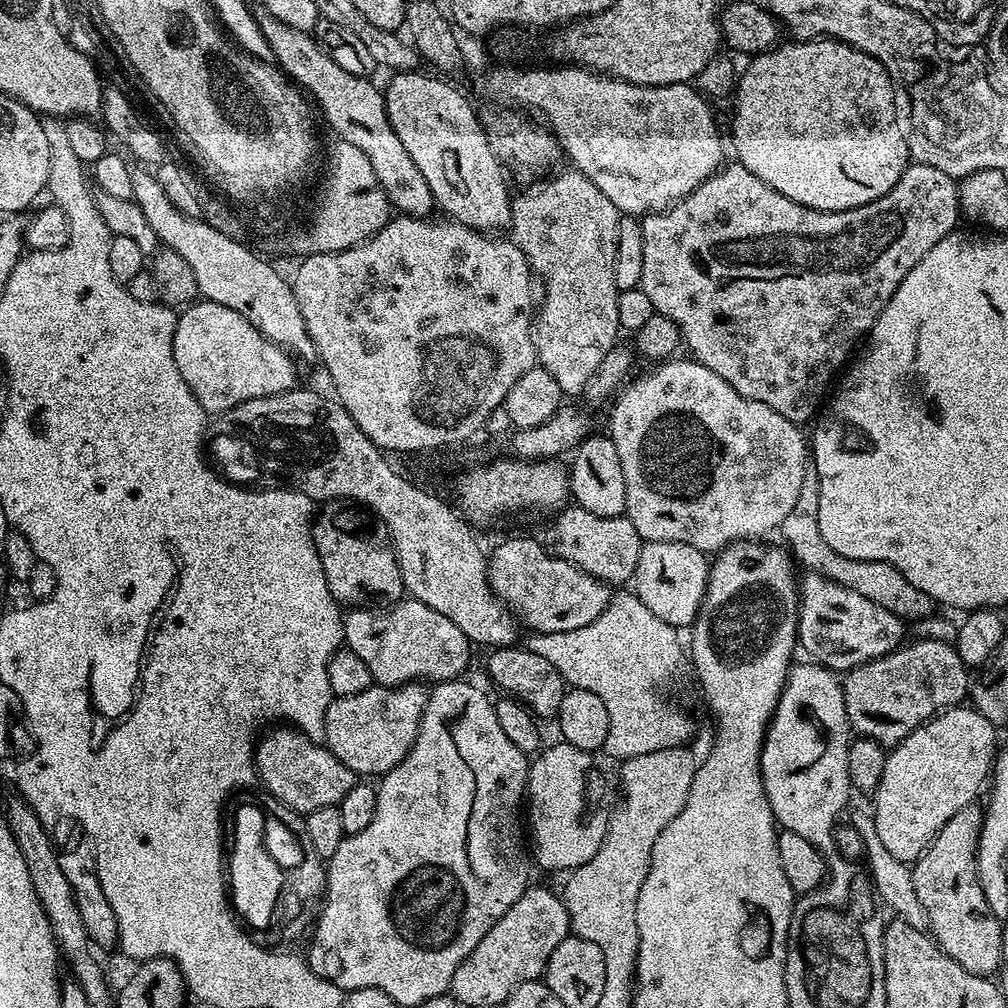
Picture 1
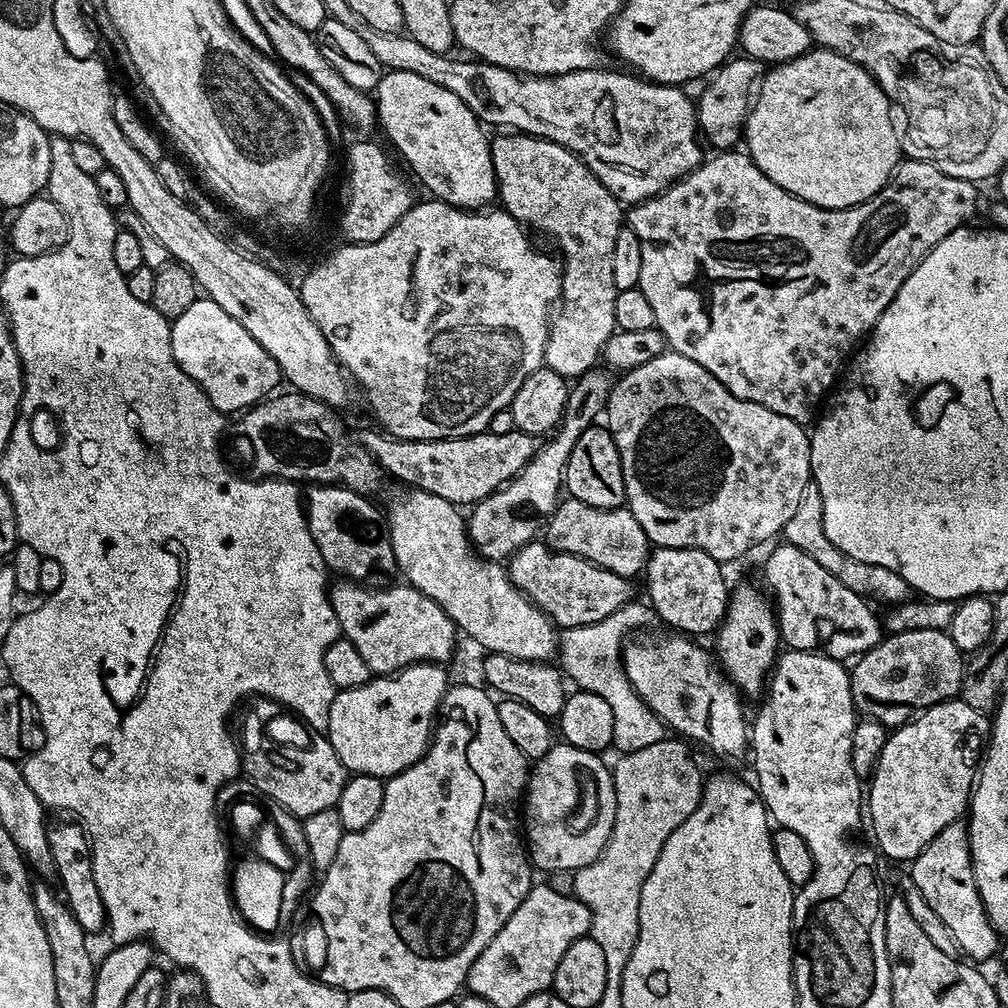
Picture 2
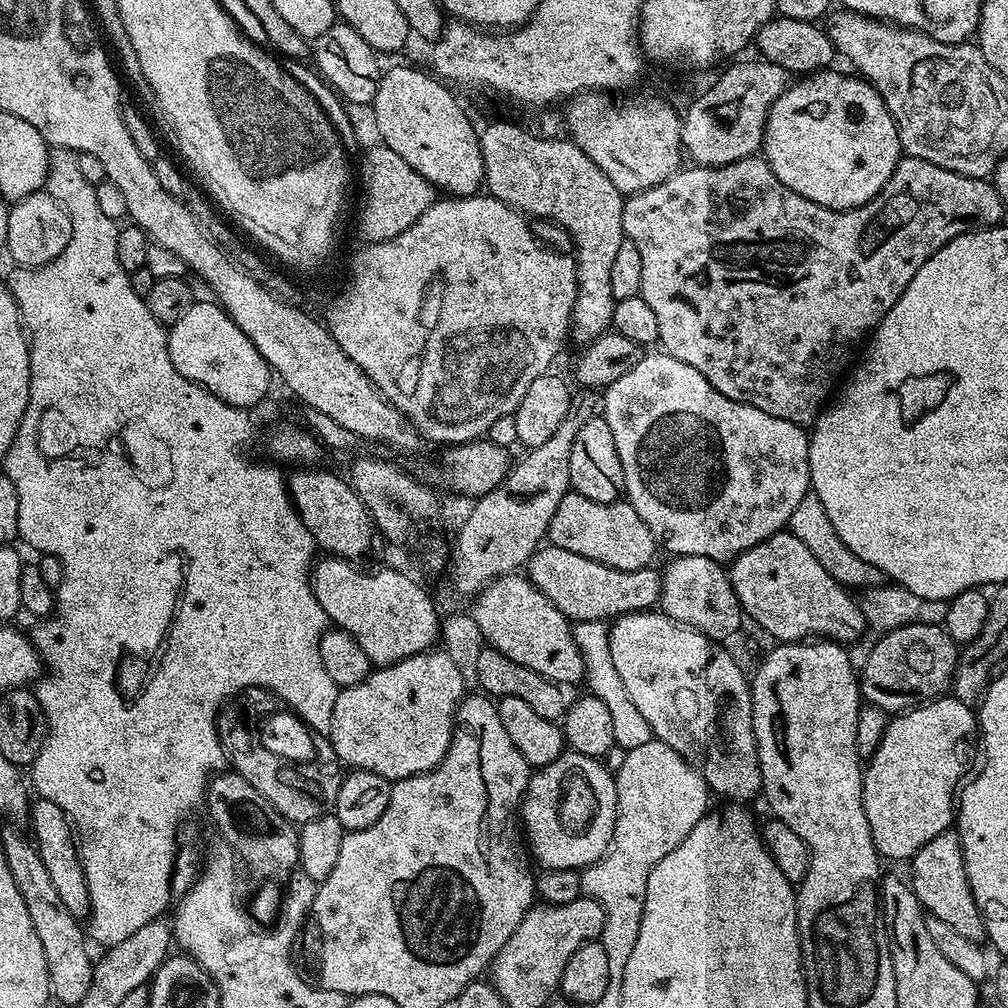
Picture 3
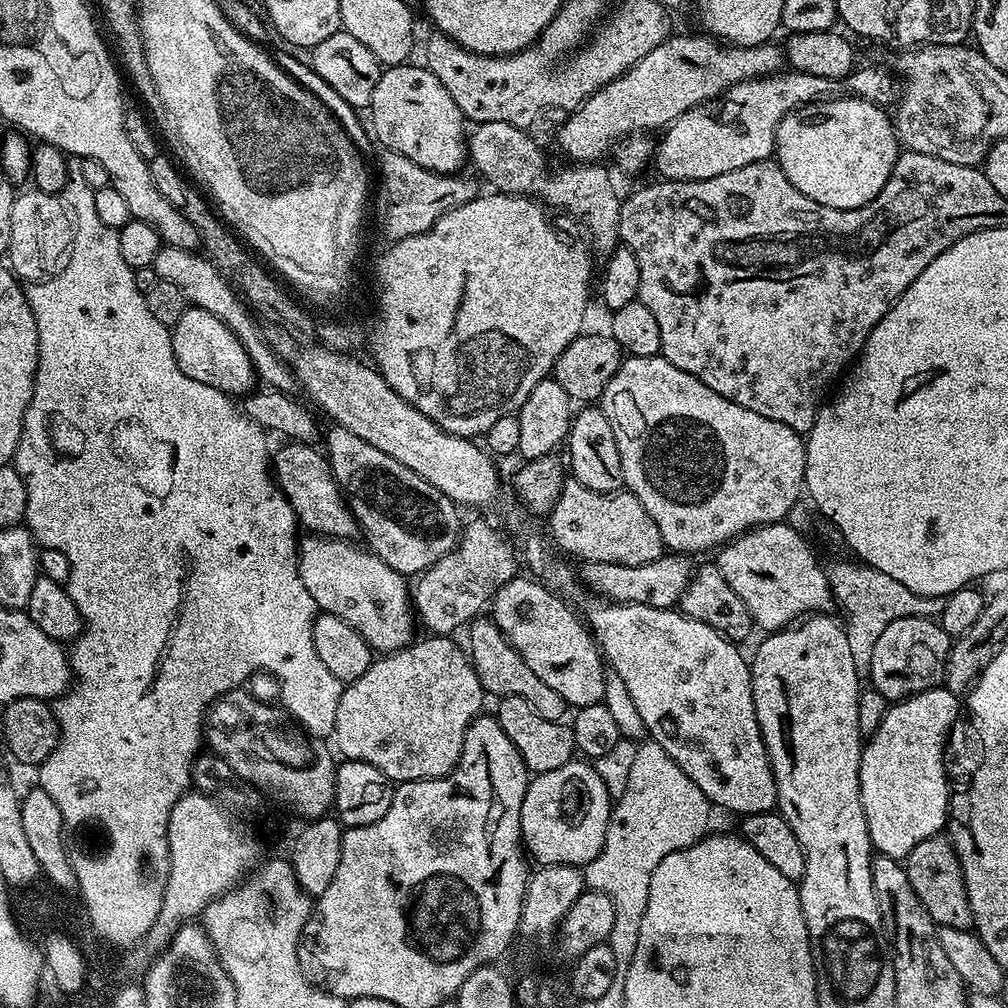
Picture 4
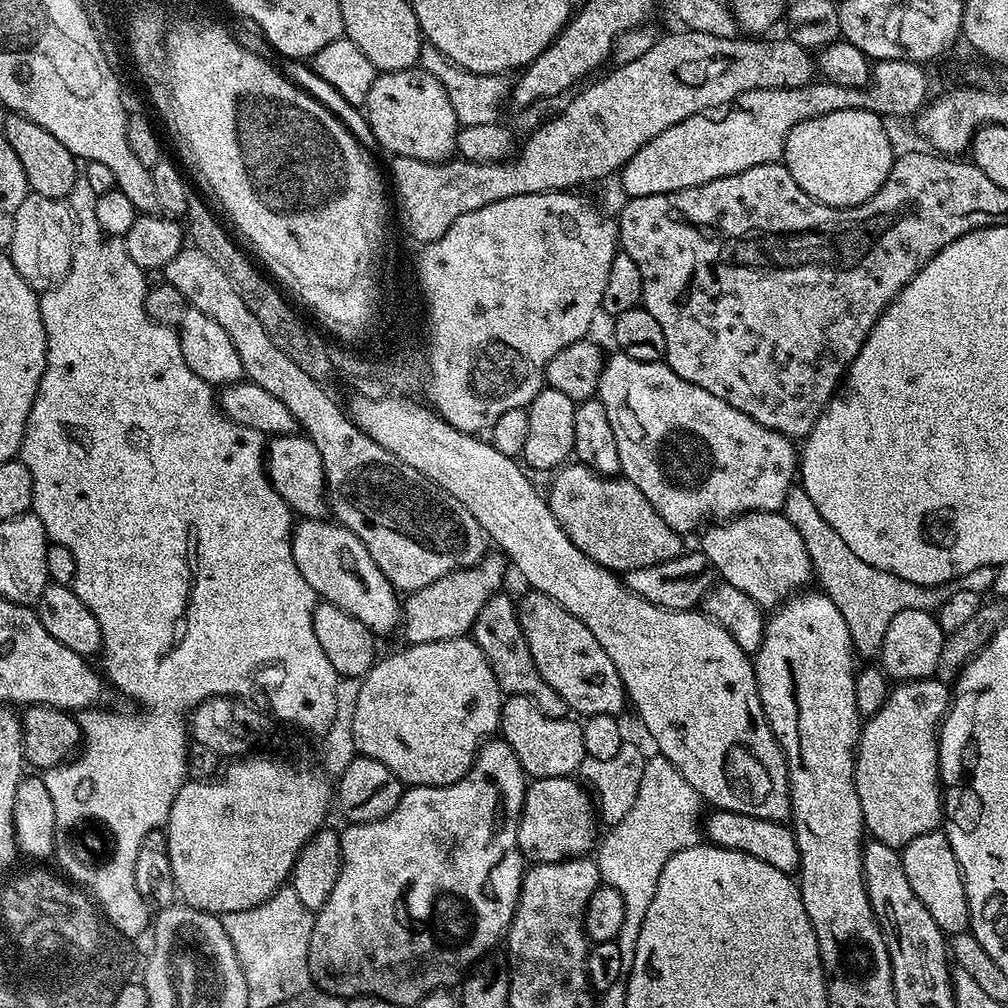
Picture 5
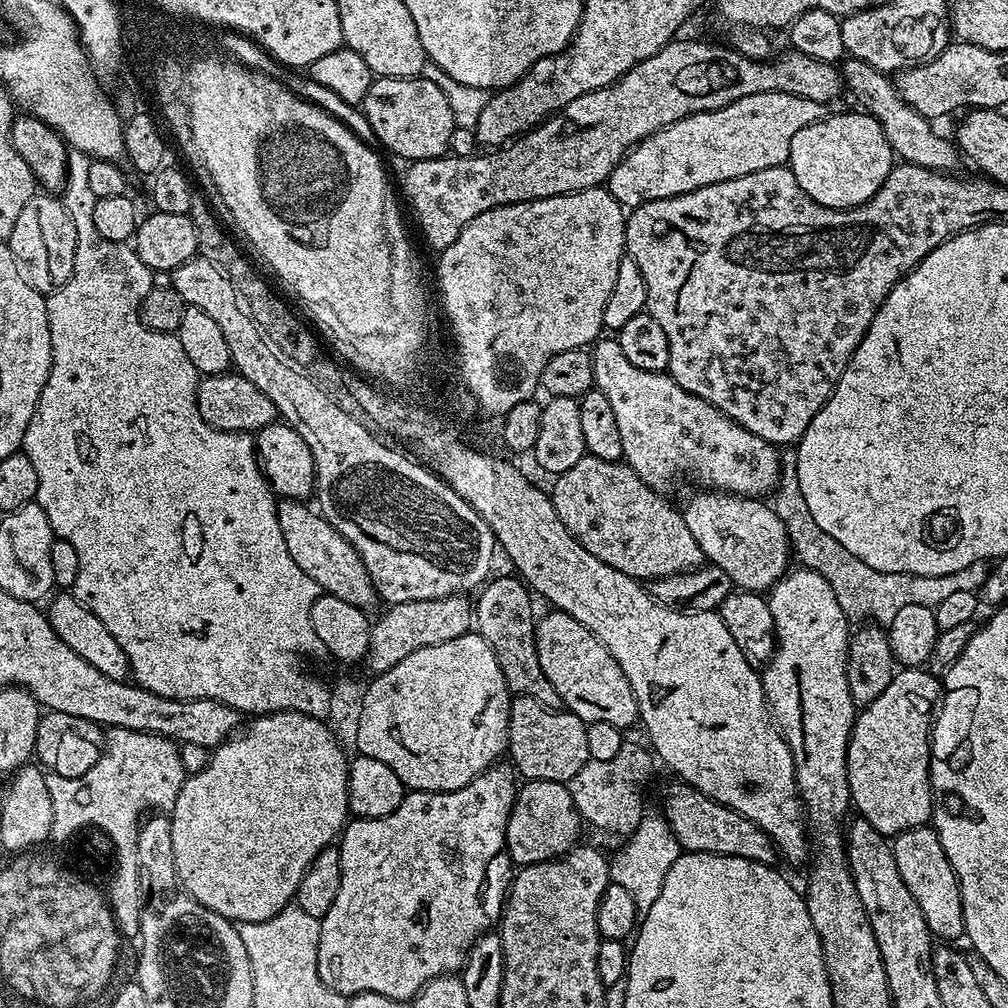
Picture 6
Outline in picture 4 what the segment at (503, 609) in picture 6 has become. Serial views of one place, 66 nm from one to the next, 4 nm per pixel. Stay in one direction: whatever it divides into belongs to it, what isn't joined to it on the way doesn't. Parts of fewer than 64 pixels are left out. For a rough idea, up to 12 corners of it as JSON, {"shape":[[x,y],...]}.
{"shape":[[497,624],[467,625],[466,651],[489,697],[526,698],[559,721],[550,690]]}

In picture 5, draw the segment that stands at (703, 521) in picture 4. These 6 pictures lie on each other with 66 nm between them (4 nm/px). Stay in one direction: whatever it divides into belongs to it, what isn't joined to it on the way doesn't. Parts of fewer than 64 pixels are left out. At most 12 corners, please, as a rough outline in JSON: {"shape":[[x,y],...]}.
{"shape":[[616,350],[623,479],[687,534],[779,512],[798,448]]}

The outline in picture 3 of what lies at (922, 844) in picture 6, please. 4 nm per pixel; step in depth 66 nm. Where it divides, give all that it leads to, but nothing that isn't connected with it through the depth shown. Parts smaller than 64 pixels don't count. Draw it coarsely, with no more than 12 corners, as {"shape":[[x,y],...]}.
{"shape":[[959,835],[930,838],[910,883],[925,913],[979,941]]}

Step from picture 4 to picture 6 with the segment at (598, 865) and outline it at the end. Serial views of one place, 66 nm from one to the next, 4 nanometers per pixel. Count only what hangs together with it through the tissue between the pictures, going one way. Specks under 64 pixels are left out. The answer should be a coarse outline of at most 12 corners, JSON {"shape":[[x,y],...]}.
{"shape":[[648,814],[610,860],[643,914],[658,902],[682,849]]}

